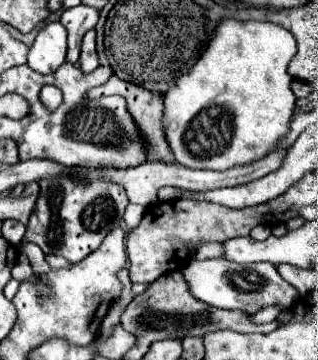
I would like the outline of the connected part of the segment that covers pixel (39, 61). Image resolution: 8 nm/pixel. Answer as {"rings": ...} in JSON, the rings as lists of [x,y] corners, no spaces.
{"rings":[[[47,21],[29,49],[27,65],[39,73],[53,73],[65,63],[67,29],[59,21]]]}

